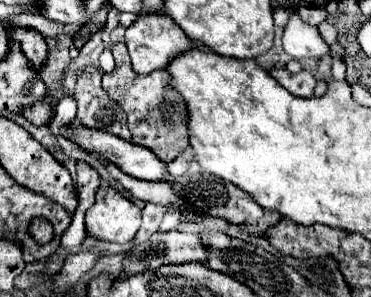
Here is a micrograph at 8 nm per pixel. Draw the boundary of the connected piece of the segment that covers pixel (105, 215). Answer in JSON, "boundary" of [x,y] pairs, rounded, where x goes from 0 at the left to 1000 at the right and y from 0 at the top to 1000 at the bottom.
{"boundary":[[[278,620],[261,640],[256,687],[229,721],[229,774],[240,795],[342,822],[364,801],[380,761],[380,707],[326,646]]]}

